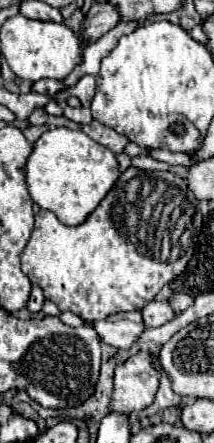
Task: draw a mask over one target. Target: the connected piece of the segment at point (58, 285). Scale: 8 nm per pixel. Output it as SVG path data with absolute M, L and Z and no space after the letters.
M137 167L123 171L117 179L119 185L115 183L101 205L77 227L63 225L45 209L35 215L35 229L21 255L21 271L31 279L31 283L39 285L45 297L55 301L61 311L69 309L85 323L105 319L119 311L143 309L153 301L161 287L169 285L187 267L189 255L183 255L183 259L177 259L175 263L159 263L157 259L139 255L135 246L115 231L115 223L111 223L111 203L115 203L119 191L123 191L131 179L139 179L139 175L143 175L143 171Z

